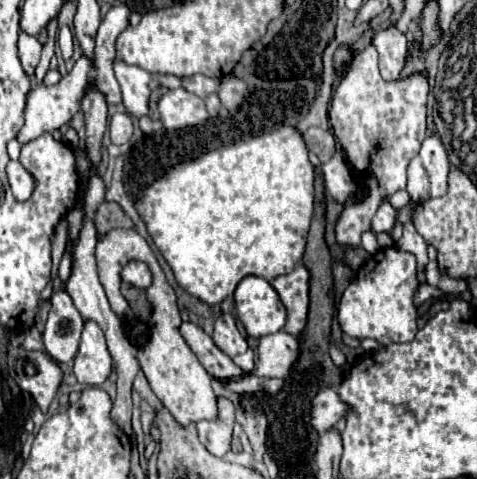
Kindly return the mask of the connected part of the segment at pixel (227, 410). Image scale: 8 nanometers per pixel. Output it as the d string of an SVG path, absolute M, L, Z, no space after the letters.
M219 396L217 398L217 420L197 422L201 444L215 456L225 456L231 450L231 434L235 424L235 404Z

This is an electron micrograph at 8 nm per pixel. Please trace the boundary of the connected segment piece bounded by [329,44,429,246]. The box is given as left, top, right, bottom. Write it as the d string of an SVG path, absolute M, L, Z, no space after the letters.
M371 44L353 58L343 80L333 92L329 110L331 128L359 178L365 178L361 184L367 188L365 200L347 206L337 222L337 240L341 244L359 246L361 234L371 230L371 216L375 216L383 196L393 196L397 190L405 188L407 166L411 158L417 156L421 142L425 140L427 90L427 74L385 82L377 66L377 50Z

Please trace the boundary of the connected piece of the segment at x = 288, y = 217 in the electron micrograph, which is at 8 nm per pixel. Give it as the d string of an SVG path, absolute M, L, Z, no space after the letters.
M283 126L283 128L275 130L275 132L251 138L247 142L237 142L237 144L231 144L231 146L223 146L223 148L207 152L207 154L203 154L199 158L185 160L185 162L179 162L179 164L171 166L161 178L157 178L155 182L147 184L139 192L139 196L135 200L135 208L139 212L139 218L145 222L147 232L153 238L155 246L163 254L165 262L171 266L177 284L183 290L187 290L191 296L207 302L209 306L215 306L215 304L223 302L229 294L233 294L235 288L237 288L237 284L245 276L253 274L253 276L261 276L267 282L271 282L275 276L291 272L301 262L303 252L305 252L305 244L307 244L309 222L311 222L311 216L313 216L313 180L315 180L315 168L309 162L309 154L307 154L307 148L305 148L305 142L303 142L301 134L295 128L291 128L291 126Z

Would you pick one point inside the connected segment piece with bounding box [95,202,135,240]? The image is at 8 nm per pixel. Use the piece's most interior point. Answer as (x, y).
(110, 215)

